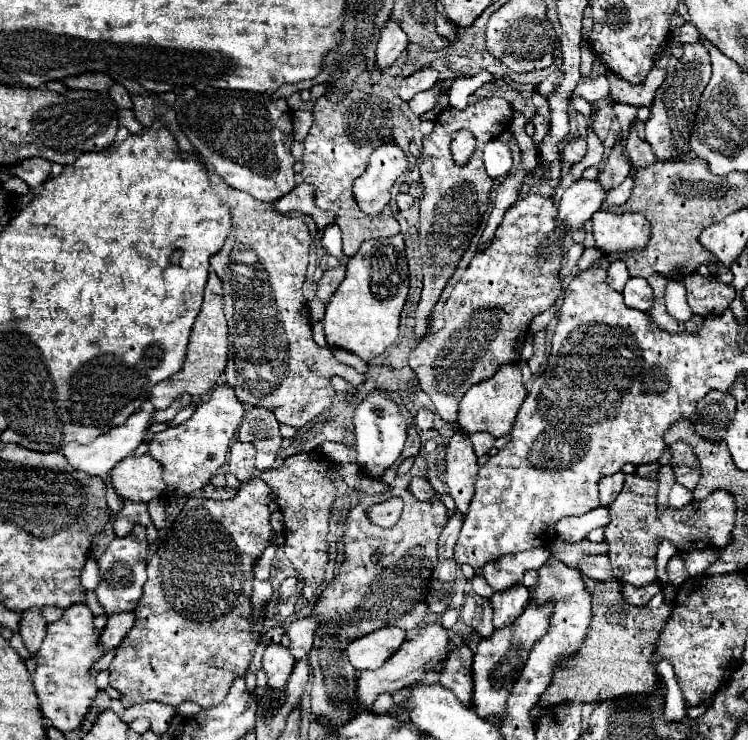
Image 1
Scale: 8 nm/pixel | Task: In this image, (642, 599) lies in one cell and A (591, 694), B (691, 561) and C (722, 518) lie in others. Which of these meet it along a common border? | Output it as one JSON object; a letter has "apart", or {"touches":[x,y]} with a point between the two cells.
{"A":{"touches":[628,601]},"B":"apart","C":{"touches":[638,585]}}

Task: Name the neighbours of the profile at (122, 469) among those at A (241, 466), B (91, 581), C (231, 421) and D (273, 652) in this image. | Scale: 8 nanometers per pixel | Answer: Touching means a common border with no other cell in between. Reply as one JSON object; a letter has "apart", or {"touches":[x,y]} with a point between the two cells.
{"A":"apart","B":"apart","C":{"touches":[161,471]},"D":"apart"}

